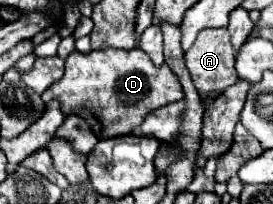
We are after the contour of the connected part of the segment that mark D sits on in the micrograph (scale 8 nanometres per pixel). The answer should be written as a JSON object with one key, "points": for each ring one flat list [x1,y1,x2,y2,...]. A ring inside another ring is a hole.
{"points":[[103,48,93,50,91,54,69,54,69,58,65,60,65,76,59,82,51,84,41,94,41,98,45,102,57,100,65,116,77,114,85,118,93,134,103,140,129,134,131,128,139,126,139,122,143,122,143,118,151,110,181,100,183,90,167,64,157,68,139,48],[97,108,101,118,97,118]]}

